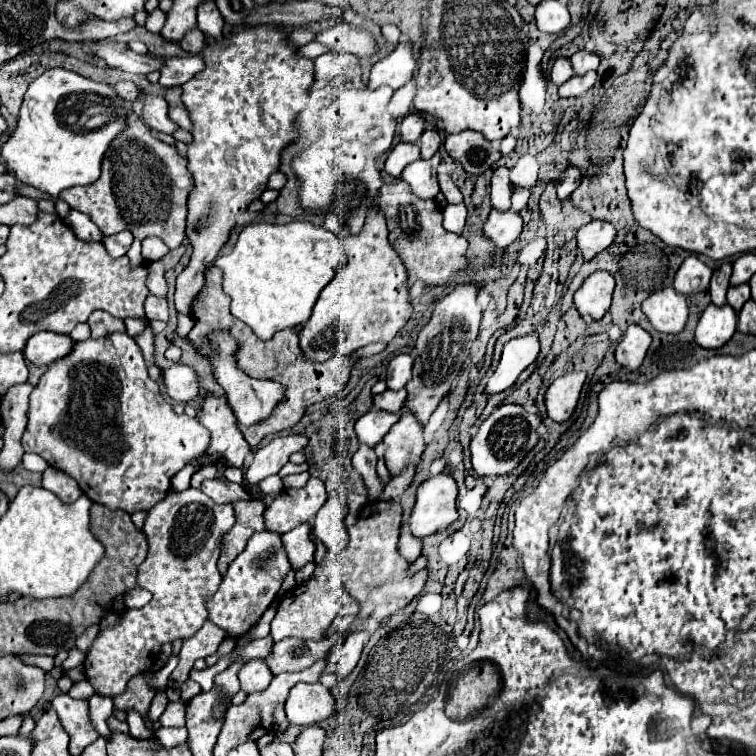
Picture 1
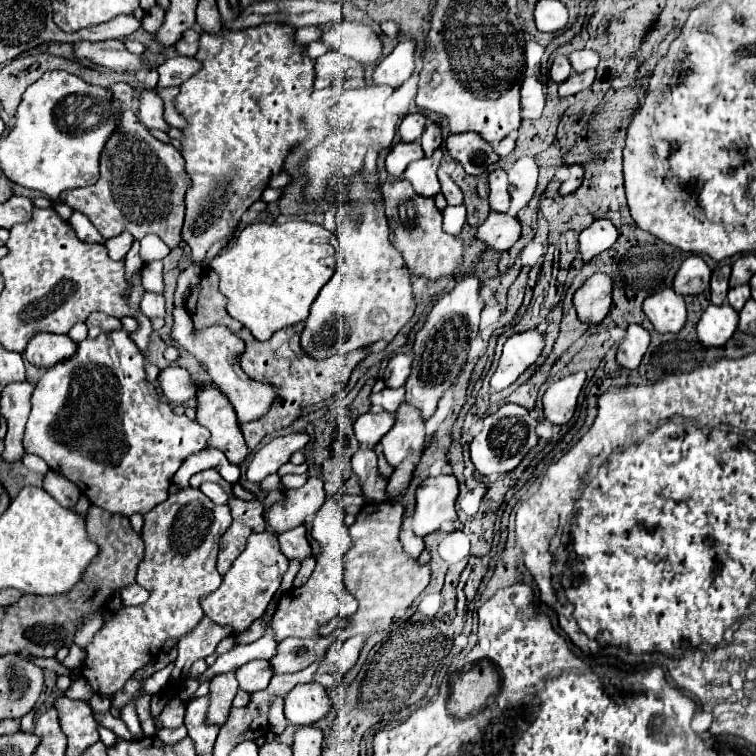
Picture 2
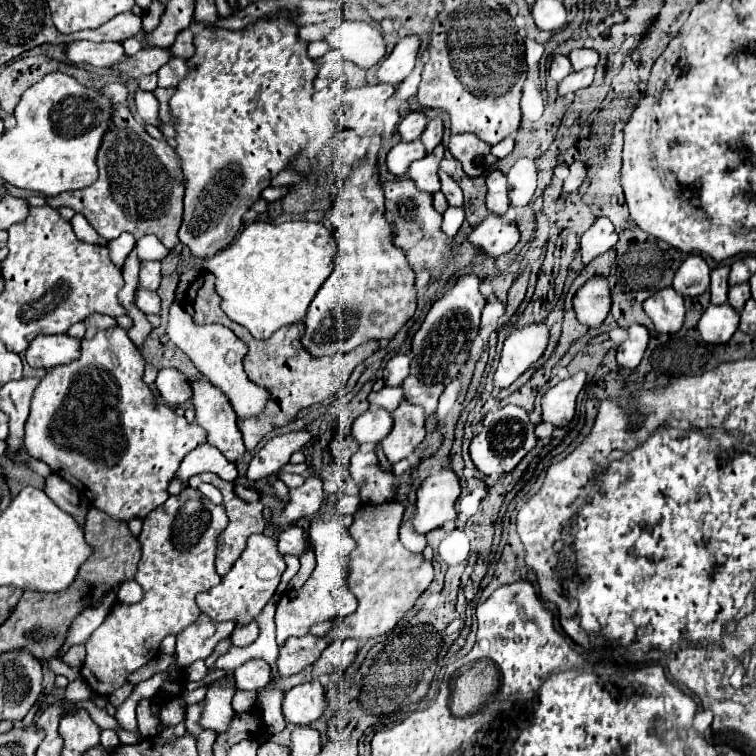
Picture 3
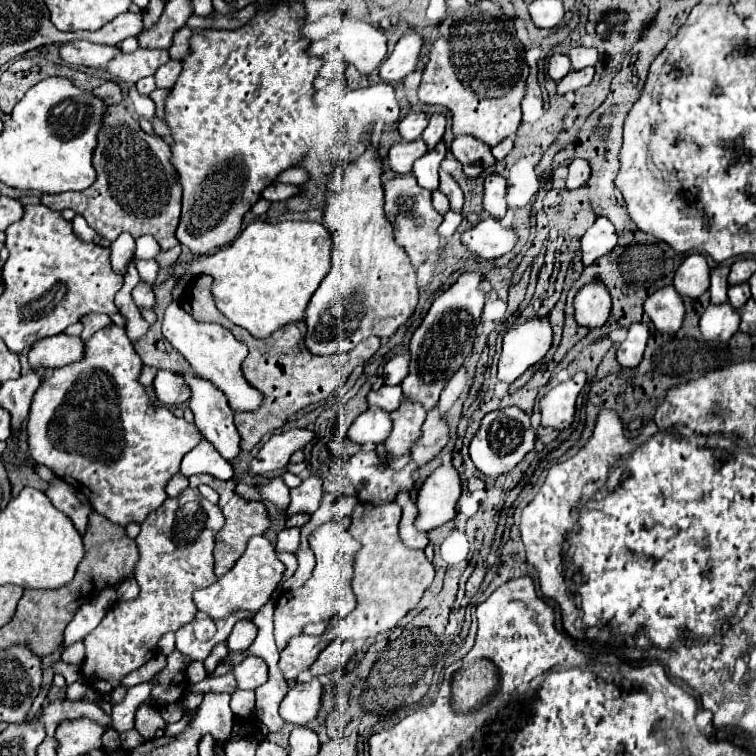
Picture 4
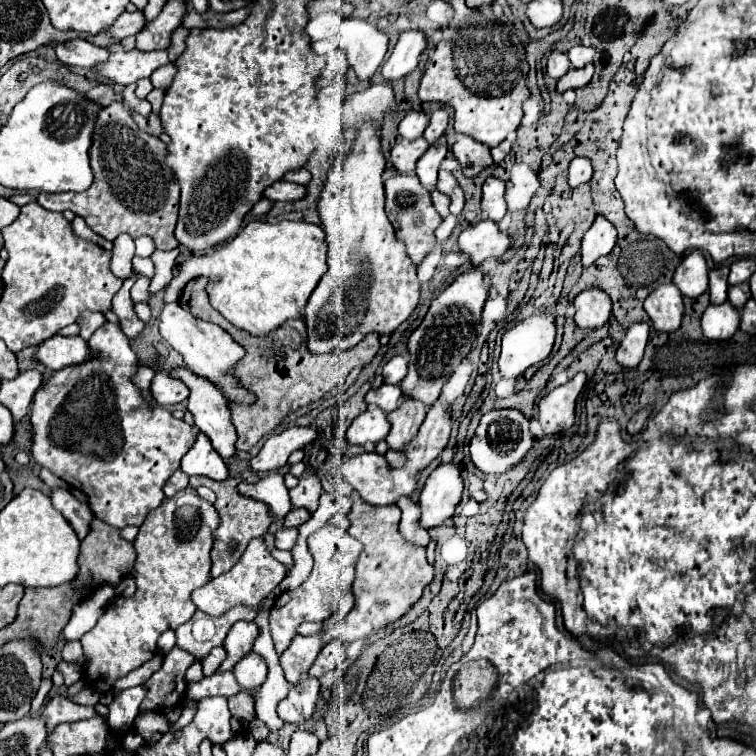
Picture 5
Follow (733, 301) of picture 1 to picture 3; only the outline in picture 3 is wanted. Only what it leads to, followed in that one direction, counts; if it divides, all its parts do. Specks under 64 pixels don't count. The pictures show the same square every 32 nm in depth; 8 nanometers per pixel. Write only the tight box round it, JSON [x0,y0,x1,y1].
[728,284,750,312]

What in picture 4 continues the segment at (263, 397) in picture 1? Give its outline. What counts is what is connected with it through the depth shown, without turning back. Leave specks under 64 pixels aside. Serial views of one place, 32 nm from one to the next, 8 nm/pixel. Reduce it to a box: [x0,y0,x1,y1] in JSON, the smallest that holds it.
[162,302,262,412]

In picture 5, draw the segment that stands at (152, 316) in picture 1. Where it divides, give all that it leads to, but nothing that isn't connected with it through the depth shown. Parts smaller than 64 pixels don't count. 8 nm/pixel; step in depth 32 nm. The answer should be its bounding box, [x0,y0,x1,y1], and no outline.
[130,274,152,304]

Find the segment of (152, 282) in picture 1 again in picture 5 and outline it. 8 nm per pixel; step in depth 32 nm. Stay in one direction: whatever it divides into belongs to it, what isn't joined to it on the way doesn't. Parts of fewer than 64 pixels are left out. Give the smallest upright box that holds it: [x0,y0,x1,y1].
[132,256,154,280]

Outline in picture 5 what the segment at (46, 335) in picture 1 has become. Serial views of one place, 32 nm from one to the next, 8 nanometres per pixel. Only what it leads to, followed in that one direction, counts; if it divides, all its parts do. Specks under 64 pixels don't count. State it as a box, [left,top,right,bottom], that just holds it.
[32,336,90,370]

